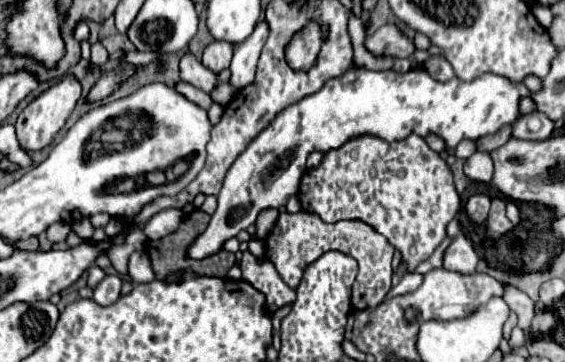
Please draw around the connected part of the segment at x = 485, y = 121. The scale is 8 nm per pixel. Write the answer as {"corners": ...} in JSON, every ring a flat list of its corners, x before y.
{"corners":[[349,68,343,76,327,80,327,84,299,102,287,106,283,112,271,120,271,124,251,140,251,144,237,156,235,164,229,168,223,188,217,196,219,206,215,214,211,216,211,222,207,230,195,240,195,244,189,248,191,258,205,258,221,250,223,242,231,236,237,236,241,230,251,226,257,218,257,214,265,208,281,208,287,204,289,196,297,194,299,182,307,162,307,156,315,150,329,152,341,148,345,142,355,140,359,136,377,136,387,142,405,140,409,134,419,134,421,138,429,134,437,134,445,138,447,148,455,148,461,140,479,140,481,136,495,134,501,126,511,124,519,118,519,98,531,96,525,84,511,84,503,76,495,74,483,74,471,82,463,82,459,78,453,78,451,82,439,82,429,76,425,68,415,68,405,74,393,72,393,70,367,70,367,68]]}

